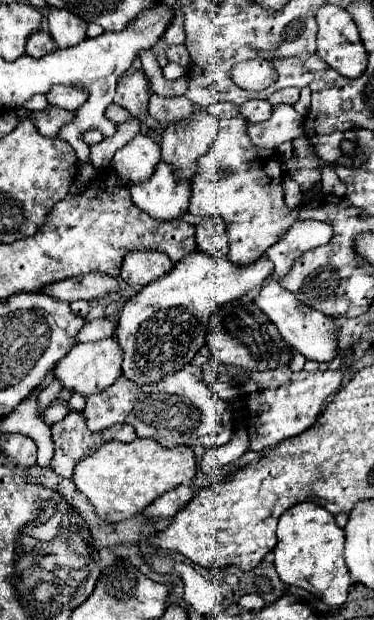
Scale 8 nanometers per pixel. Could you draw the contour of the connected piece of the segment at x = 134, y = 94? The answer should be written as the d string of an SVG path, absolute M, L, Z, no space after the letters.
M134 71L130 75L126 75L118 87L116 87L116 97L114 103L128 109L130 115L134 115L142 125L146 125L152 133L160 133L164 131L162 125L150 117L148 113L148 79L144 75L144 71Z

